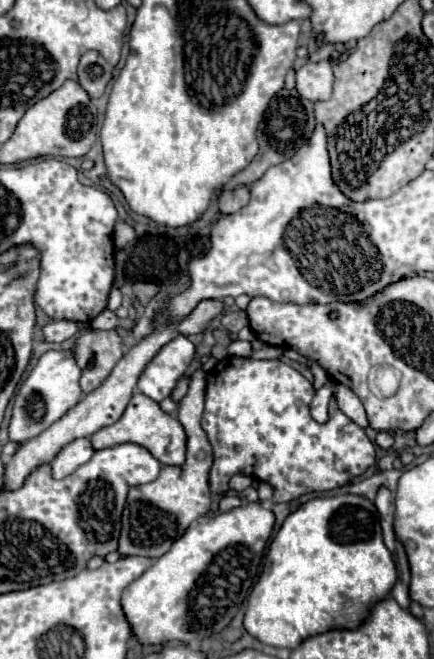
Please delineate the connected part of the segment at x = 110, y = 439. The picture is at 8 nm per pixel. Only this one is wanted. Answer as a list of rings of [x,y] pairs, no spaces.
[[[134,394],[130,404],[126,406],[122,418],[118,422],[114,422],[112,426],[100,428],[94,436],[92,436],[92,446],[96,450],[100,448],[110,448],[116,444],[124,444],[124,442],[136,442],[144,448],[150,450],[150,454],[160,460],[162,464],[170,464],[170,466],[182,466],[186,460],[186,432],[182,428],[182,424],[166,414],[154,400],[150,400],[144,394]]]

